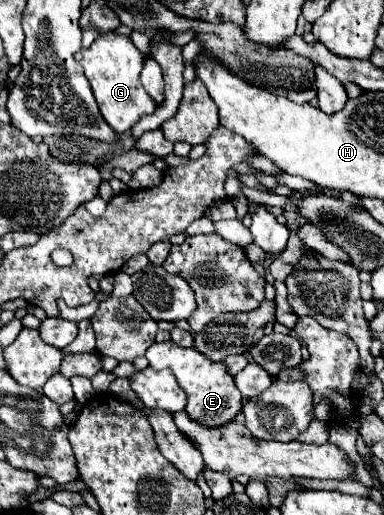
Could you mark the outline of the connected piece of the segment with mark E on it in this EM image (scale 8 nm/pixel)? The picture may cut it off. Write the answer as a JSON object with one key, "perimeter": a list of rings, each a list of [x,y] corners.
{"perimeter":[[[171,341],[165,343],[153,343],[147,349],[147,359],[151,369],[171,369],[177,377],[179,385],[185,389],[187,405],[185,411],[193,421],[199,421],[199,425],[207,427],[223,427],[227,421],[235,421],[235,417],[241,413],[241,393],[235,387],[233,377],[227,373],[223,361],[211,361],[203,357],[197,349],[185,349]]]}

